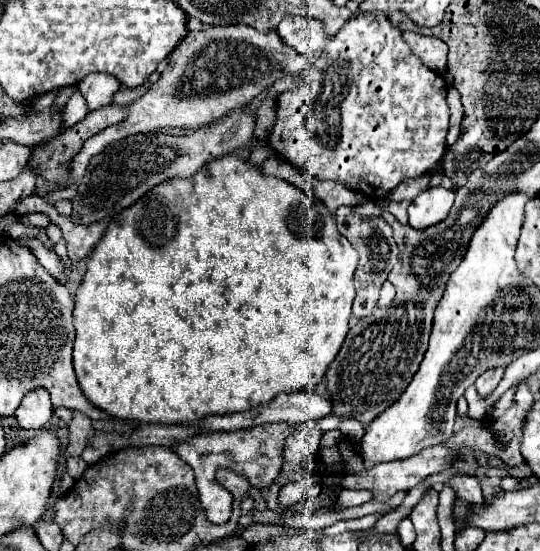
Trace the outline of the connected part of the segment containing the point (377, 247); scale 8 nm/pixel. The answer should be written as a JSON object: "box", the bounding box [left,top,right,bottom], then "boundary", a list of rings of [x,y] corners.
{"box":[336,207,398,319],"boundary":[[[338,207],[336,213],[336,225],[338,225],[338,231],[352,243],[352,247],[358,251],[358,267],[356,267],[356,273],[354,273],[354,281],[356,281],[356,299],[354,299],[354,307],[352,307],[352,313],[358,317],[358,319],[364,319],[372,313],[376,301],[378,301],[378,293],[380,293],[380,287],[382,283],[386,281],[388,273],[392,271],[392,267],[396,265],[396,255],[398,255],[398,247],[396,247],[396,241],[392,237],[392,229],[390,225],[382,219],[382,217],[376,217],[376,219],[370,219],[370,221],[364,221],[360,219],[350,207]]]}

